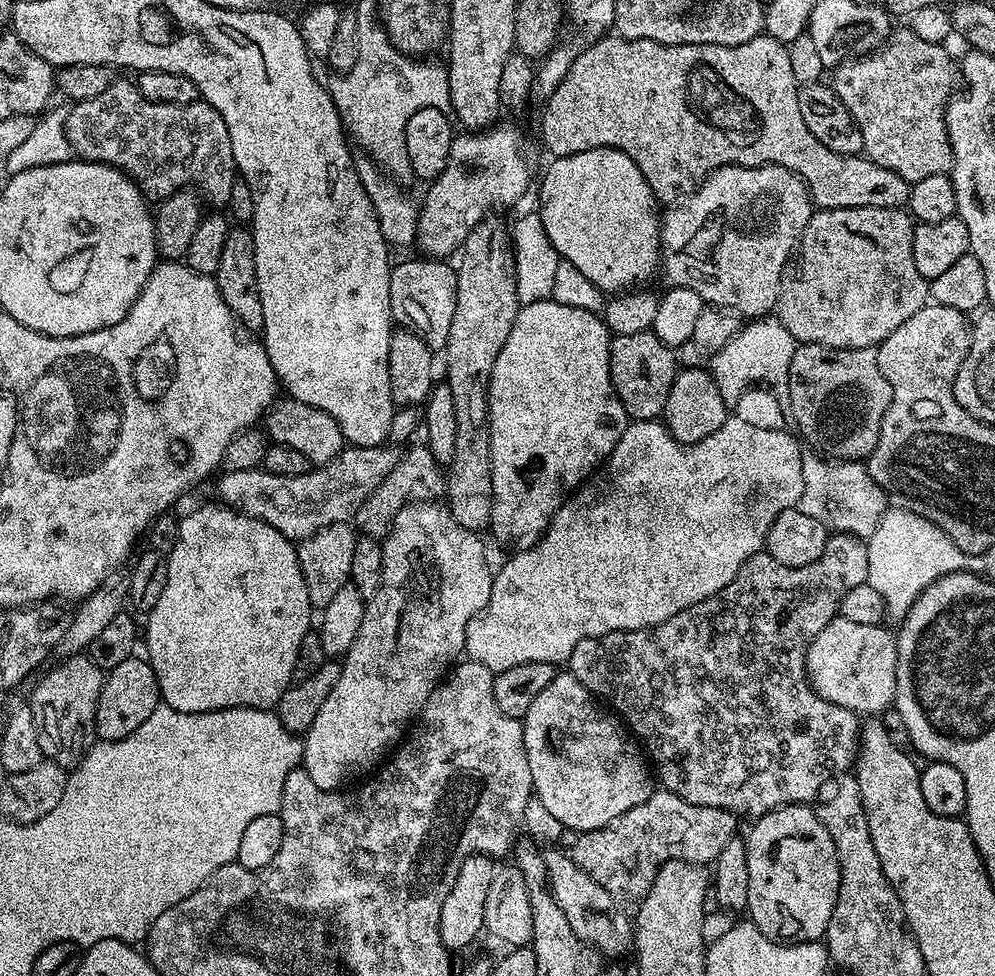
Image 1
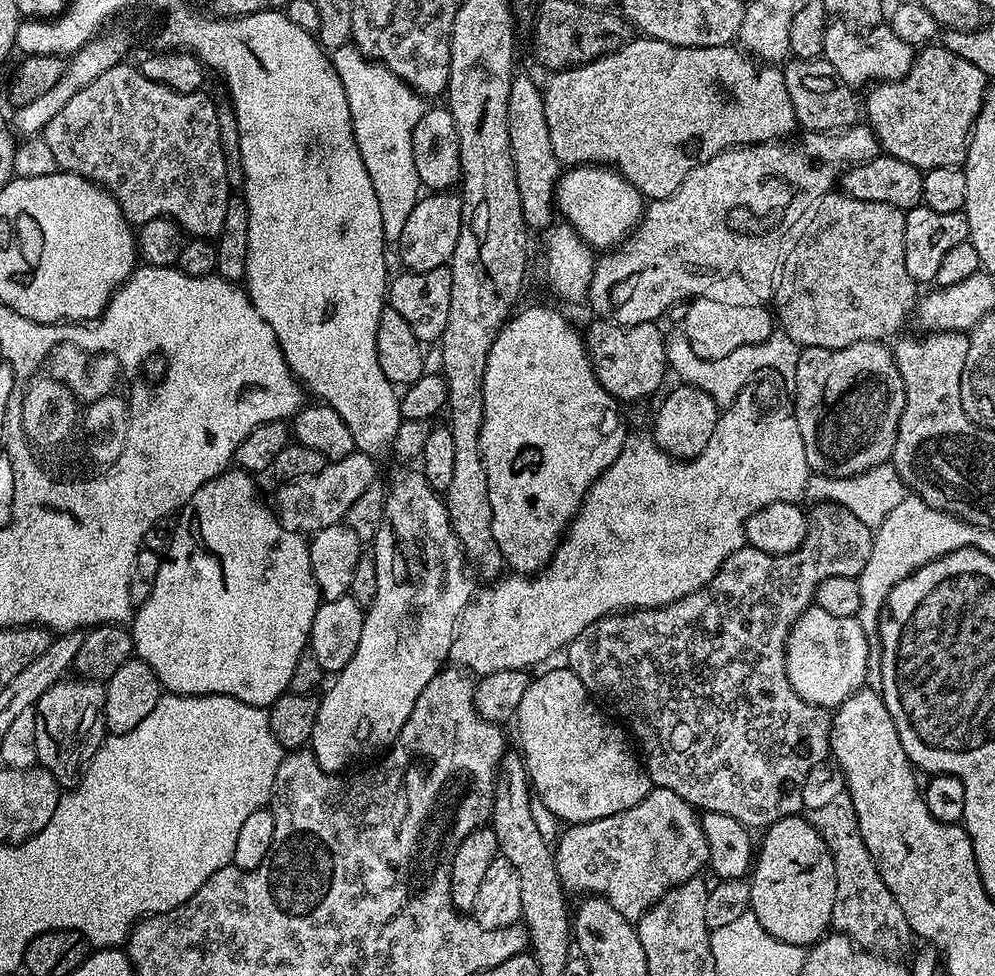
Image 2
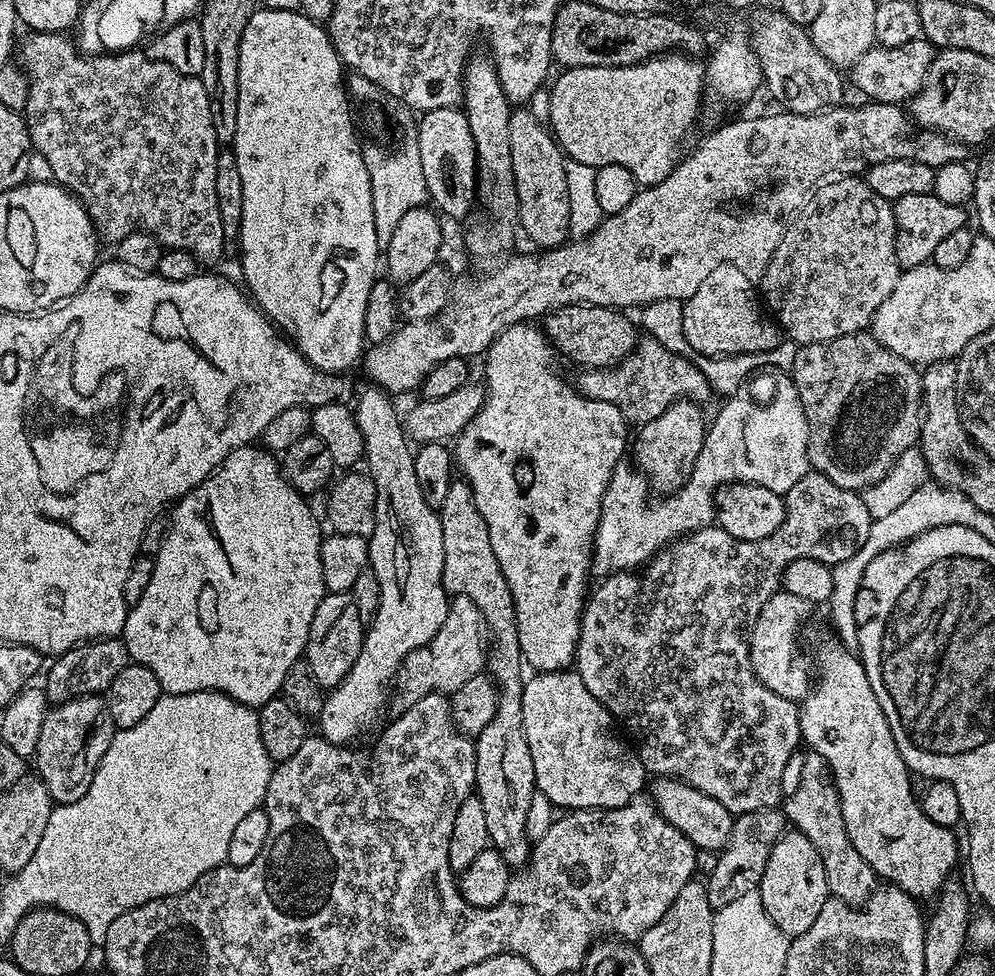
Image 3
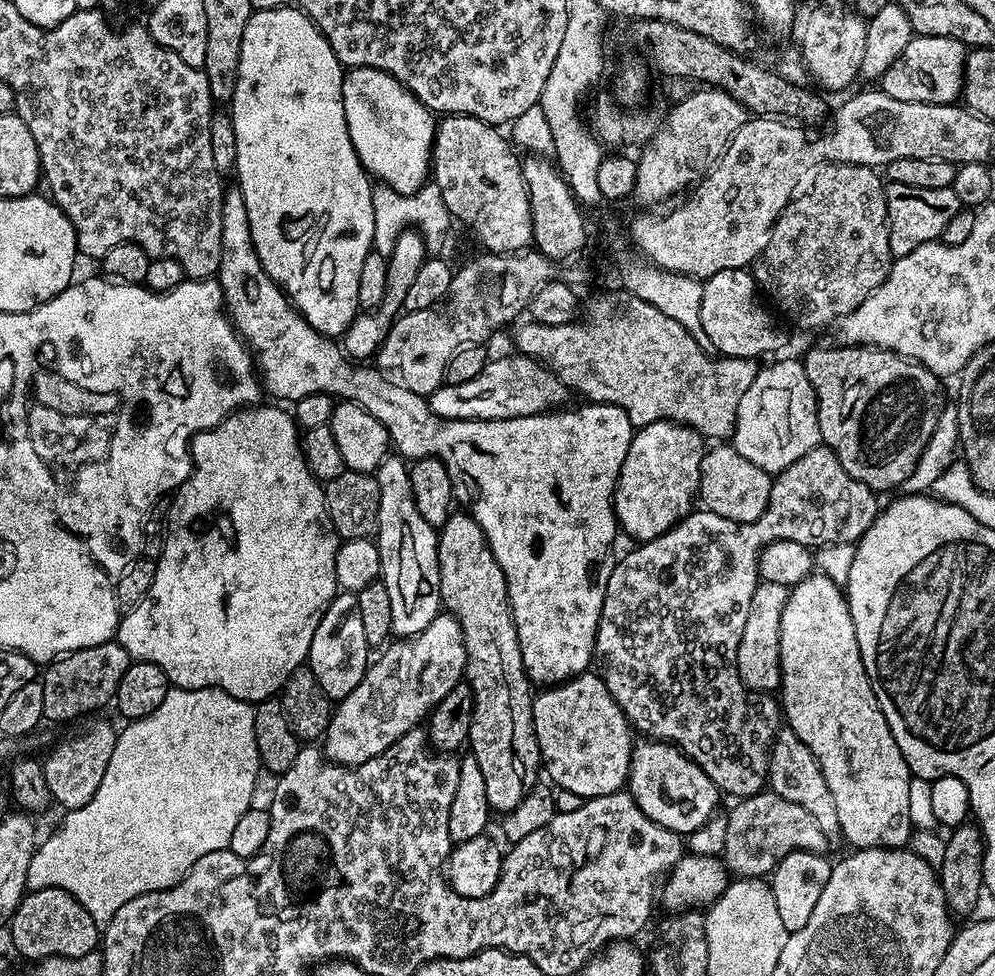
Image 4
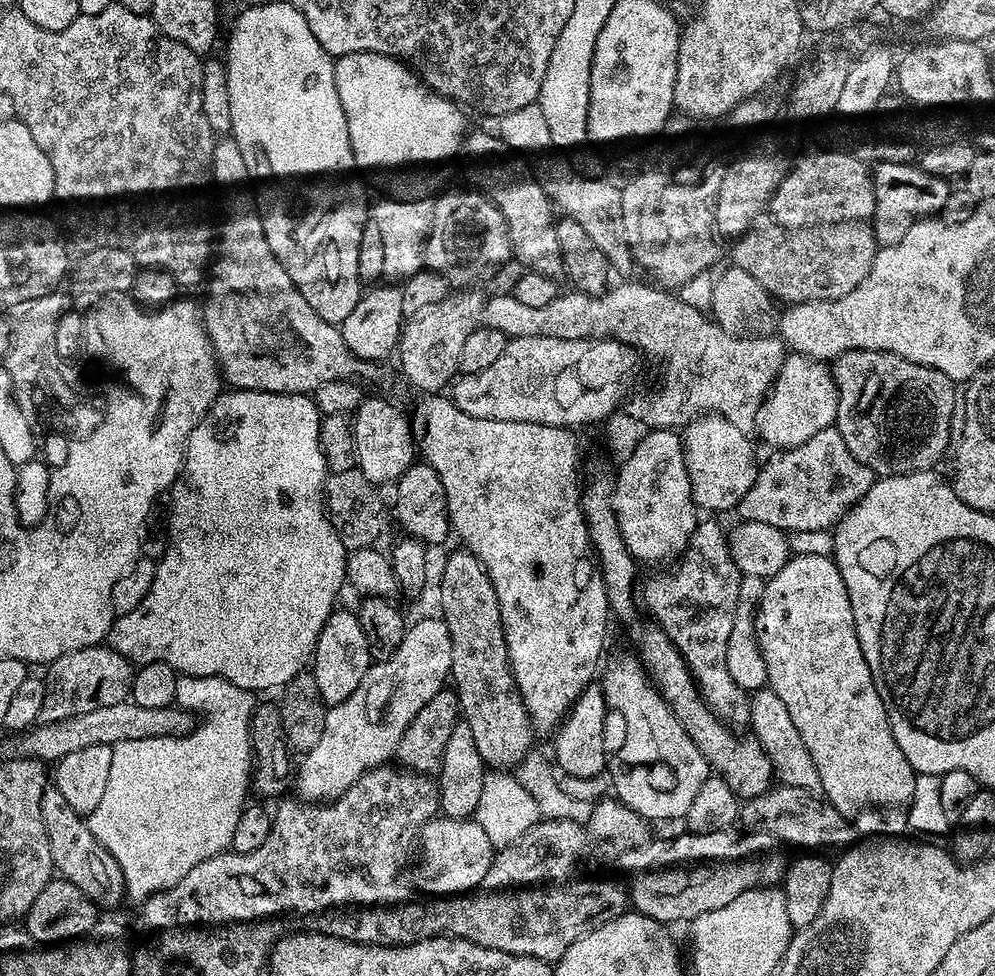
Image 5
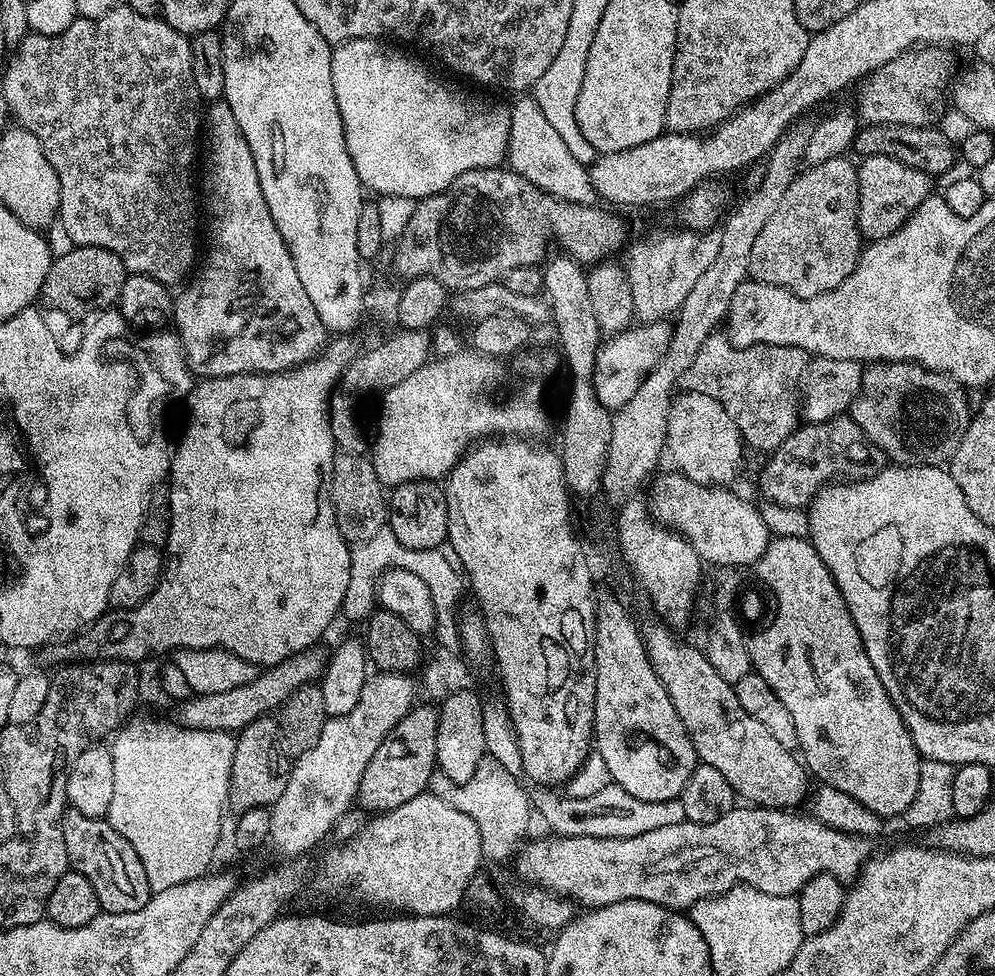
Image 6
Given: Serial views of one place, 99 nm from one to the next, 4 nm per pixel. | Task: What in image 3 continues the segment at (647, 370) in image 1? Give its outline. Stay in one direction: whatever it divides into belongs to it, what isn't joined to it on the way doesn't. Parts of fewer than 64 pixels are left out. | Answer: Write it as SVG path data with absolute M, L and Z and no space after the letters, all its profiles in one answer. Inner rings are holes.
M567 304L555 308L542 320L542 331L557 353L569 356L584 370L615 368L636 350L638 328L627 320L623 311L593 304ZM637 332L637 333L636 333Z

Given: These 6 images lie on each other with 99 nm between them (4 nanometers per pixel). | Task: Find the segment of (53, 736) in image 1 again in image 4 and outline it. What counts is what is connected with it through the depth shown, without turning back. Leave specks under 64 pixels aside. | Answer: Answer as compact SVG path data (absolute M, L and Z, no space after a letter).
M96 720L93 722L93 724L86 725L81 732L74 733L69 740L62 741L61 744L58 745L48 757L43 757L42 763L44 765L44 773L46 774L46 786L50 786L50 794L52 795L52 799L57 805L61 804L61 809L71 810L73 808L81 808L82 806L86 806L86 802L90 802L90 798L94 798L94 794L97 792L98 786L102 786L102 774L106 774L106 766L110 766L110 754L114 754L116 734L117 729L115 727L111 728L111 726L104 720Z

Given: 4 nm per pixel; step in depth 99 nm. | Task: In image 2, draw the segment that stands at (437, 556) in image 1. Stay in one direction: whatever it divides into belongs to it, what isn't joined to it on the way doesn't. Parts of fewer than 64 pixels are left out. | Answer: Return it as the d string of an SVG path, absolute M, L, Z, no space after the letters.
M400 470L393 476L390 486L387 485L383 518L379 524L378 534L372 541L372 547L374 547L372 557L378 579L378 593L375 594L374 602L367 608L366 614L349 594L348 604L352 604L352 608L357 608L356 612L328 612L328 616L315 616L311 626L309 647L318 659L318 664L322 666L326 674L341 670L340 677L332 684L332 689L320 696L320 709L318 710L318 718L314 722L310 741L314 758L318 762L318 766L322 766L324 772L343 773L347 769L344 767L347 766L348 760L354 759L355 756L372 756L379 748L387 749L395 742L402 726L406 726L406 718L410 718L410 710L414 710L414 702L418 698L418 694L422 694L426 682L430 682L430 678L434 678L434 674L438 674L440 669L445 667L446 661L449 659L448 651L452 645L452 638L456 635L456 623L460 621L460 616L466 611L468 605L472 603L474 594L474 587L472 588L472 582L466 570L468 564L464 559L463 549L457 542L457 536L449 524L449 514L443 499L433 491L429 483L426 482L423 473L418 470Z

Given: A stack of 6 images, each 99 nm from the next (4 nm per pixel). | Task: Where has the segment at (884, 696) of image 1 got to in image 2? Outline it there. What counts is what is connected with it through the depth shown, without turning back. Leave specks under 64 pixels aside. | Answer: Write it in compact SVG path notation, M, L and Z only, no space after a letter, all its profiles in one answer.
M815 606L800 615L788 632L786 674L794 694L807 704L835 709L846 698L865 687L868 676L868 636L856 616L838 618Z

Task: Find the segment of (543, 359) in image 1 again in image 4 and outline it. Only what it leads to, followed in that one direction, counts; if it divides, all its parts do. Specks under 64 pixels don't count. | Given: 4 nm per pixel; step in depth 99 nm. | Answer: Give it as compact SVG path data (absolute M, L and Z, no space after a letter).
M236 186L229 187L224 194L224 205L222 206L222 258L220 259L218 279L220 289L224 295L228 318L231 320L232 327L236 329L240 339L244 341L248 351L251 352L255 371L258 373L258 379L267 395L269 392L270 395L277 396L280 400L295 402L306 398L310 394L327 392L340 400L352 400L356 404L361 404L370 414L374 414L374 418L378 418L378 422L382 422L382 426L386 426L391 447L405 461L411 462L422 458L430 458L431 456L441 460L450 474L452 491L457 497L470 495L472 484L476 487L476 501L473 502L472 508L470 507L470 515L475 518L478 526L482 528L482 534L486 538L498 566L502 566L502 574L506 578L506 586L508 587L514 626L518 630L518 646L522 650L522 662L533 685L563 684L564 681L589 671L591 664L588 663L593 663L596 651L596 635L598 634L598 622L602 614L602 602L606 598L606 582L610 578L614 563L612 547L616 544L616 532L618 536L616 511L612 509L612 495L616 489L618 474L622 470L622 462L626 462L626 450L630 450L630 442L634 431L627 414L613 404L584 402L581 403L581 408L565 407L563 410L539 412L533 416L519 416L509 420L444 420L441 416L434 415L429 410L428 401L425 397L414 394L403 384L389 378L381 369L375 366L364 368L368 366L360 362L353 362L345 355L341 345L335 339L323 336L321 332L314 330L304 321L304 316L292 305L292 301L288 299L284 289L268 277L266 270L262 270L262 262L258 262L258 254L254 250L254 242L250 238L250 218L246 218L246 202L242 198L239 187Z

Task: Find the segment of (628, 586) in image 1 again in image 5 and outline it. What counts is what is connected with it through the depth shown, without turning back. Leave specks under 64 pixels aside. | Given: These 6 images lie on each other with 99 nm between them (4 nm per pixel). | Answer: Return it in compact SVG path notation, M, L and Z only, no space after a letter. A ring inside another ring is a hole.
M799 354L785 355L782 370L760 404L755 435L761 436L772 450L802 446L802 442L814 438L818 430L835 425L837 406L836 378L825 361ZM443 619L420 620L404 633L398 650L388 660L372 662L365 672L358 688L344 702L328 708L326 726L322 730L322 738L311 750L303 753L301 764L294 776L294 788L297 788L299 799L309 802L331 802L337 800L342 793L350 790L362 774L371 768L387 765L395 757L398 742L402 742L402 734L406 734L406 726L414 722L414 716L438 690L446 687L450 680L452 659L450 658L450 630L446 630Z

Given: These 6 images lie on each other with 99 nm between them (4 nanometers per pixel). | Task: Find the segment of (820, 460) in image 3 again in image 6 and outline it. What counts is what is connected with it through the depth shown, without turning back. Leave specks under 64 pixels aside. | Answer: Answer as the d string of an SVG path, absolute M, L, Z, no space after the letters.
M905 360L872 362L863 369L860 389L852 400L850 415L855 424L864 432L865 438L882 449L885 457L893 465L940 466L951 461L968 429L970 408L968 412L967 394L969 395L965 385L959 384L953 376L923 368L920 364L907 364Z

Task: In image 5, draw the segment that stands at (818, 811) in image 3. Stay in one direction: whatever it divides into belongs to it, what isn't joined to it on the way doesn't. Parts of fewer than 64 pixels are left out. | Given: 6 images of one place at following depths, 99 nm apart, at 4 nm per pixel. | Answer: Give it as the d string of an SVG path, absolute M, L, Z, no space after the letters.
M765 686L751 693L747 721L752 724L751 735L755 736L770 758L773 777L785 788L805 788L806 791L815 793L819 789L820 779L810 758L810 750L806 750L802 737L798 735L798 729L790 719L790 710L786 710L782 698L778 698L772 688Z

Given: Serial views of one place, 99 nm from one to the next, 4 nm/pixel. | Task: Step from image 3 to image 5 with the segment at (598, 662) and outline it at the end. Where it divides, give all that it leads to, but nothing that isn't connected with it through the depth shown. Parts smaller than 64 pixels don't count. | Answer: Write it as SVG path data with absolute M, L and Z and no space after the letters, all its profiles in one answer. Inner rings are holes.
M835 426L823 428L822 430L818 430L818 434L814 434L814 438L806 438L806 442L802 442L802 446L794 446L793 448L777 451L775 454L772 454L772 457L770 457L765 464L763 461L763 463L759 465L754 486L750 486L746 498L742 498L738 512L739 515L742 514L741 517L743 517L744 520L761 520L770 526L780 529L780 531L785 534L794 532L827 532L835 529L836 525L839 524L840 519L868 493L870 486L876 479L878 479L878 477L876 473L870 470L870 466L858 462L858 458L854 458L854 454L850 454L850 450L846 450L846 442L842 442L842 434L838 434L838 430ZM701 519L688 549L675 561L673 568L676 569L669 576L660 570L645 584L643 581L643 607L652 611L651 619L670 637L688 663L708 707L725 722L744 724L748 719L749 697L732 681L730 670L726 670L726 641L734 626L741 575L728 549L725 529L720 529L712 520Z

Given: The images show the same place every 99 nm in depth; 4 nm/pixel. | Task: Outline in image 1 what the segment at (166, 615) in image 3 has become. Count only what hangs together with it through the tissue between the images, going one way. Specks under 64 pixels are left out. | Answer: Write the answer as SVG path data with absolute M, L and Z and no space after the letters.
M223 502L204 504L196 508L188 517L180 520L178 538L174 542L174 550L167 553L168 573L166 574L166 590L162 590L162 598L158 598L158 606L147 613L148 629L143 629L142 640L148 643L146 659L154 674L158 678L160 698L163 703L170 705L174 710L186 714L199 712L213 712L223 708L266 708L275 709L282 698L282 694L293 683L296 675L296 659L298 650L302 646L302 638L313 627L312 615L314 609L310 598L306 594L306 578L302 578L302 566L298 566L296 544L289 540L274 526L265 520L257 520L254 516L243 516L235 508L229 508Z

